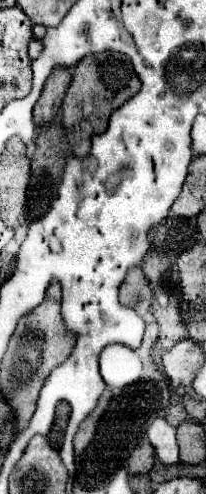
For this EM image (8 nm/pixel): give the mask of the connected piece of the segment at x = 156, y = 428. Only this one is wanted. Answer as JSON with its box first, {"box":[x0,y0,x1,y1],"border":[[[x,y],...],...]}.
{"box":[147,419,179,465],"border":[[[155,419],[147,431],[149,443],[155,447],[157,457],[165,465],[175,465],[179,461],[179,447],[175,439],[175,427],[171,427],[165,419]]]}

